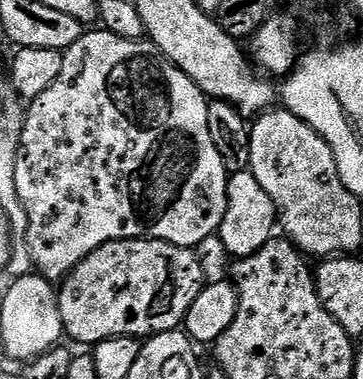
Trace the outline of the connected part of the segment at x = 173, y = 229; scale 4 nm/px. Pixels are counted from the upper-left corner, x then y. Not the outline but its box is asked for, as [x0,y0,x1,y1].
[16,31,228,283]

